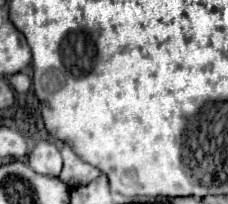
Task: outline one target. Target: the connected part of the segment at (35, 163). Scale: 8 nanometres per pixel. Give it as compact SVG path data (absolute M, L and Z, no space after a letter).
M46 140L38 142L36 148L28 154L28 166L38 174L58 176L62 172L62 156L58 146Z

